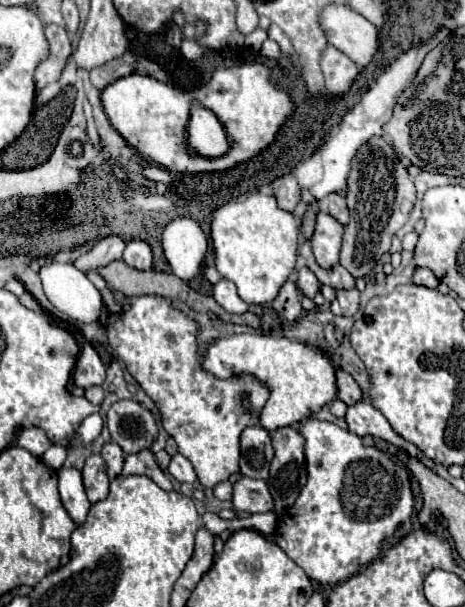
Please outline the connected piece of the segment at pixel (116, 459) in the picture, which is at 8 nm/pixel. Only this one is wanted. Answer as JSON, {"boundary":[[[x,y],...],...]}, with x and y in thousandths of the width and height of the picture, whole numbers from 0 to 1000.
{"boundary":[[[230,730],[217,743],[226,763],[230,763],[230,783],[234,789],[247,789],[260,783],[260,773],[265,773],[265,743],[252,730]]]}

